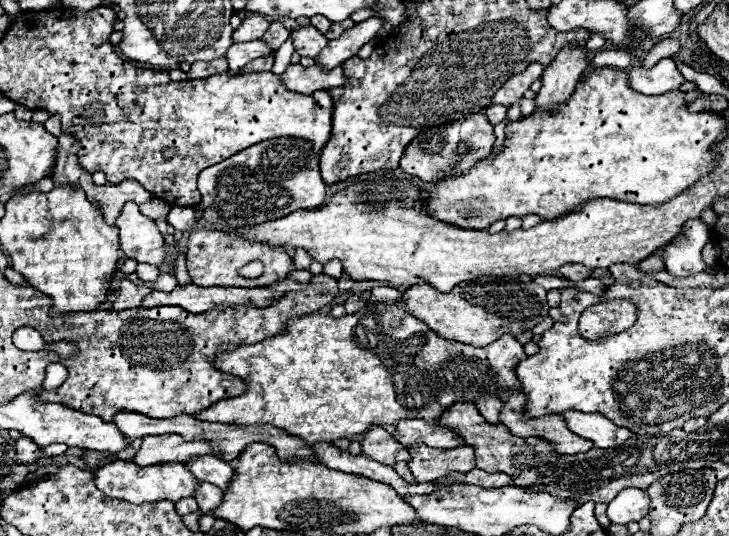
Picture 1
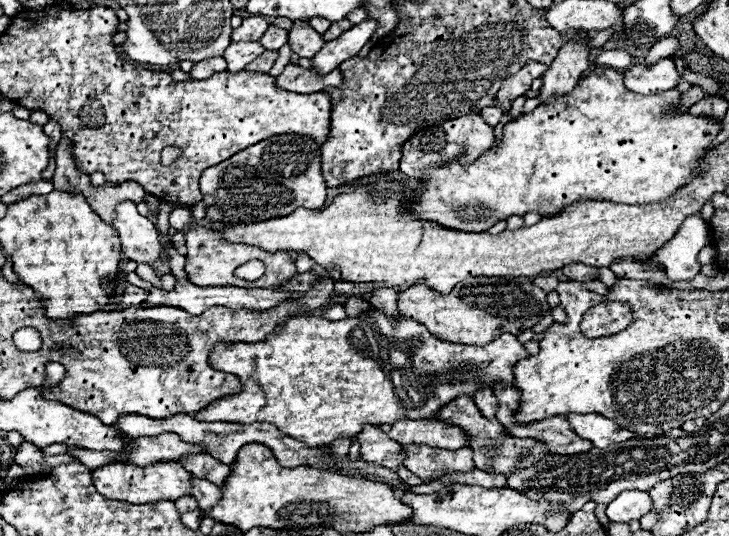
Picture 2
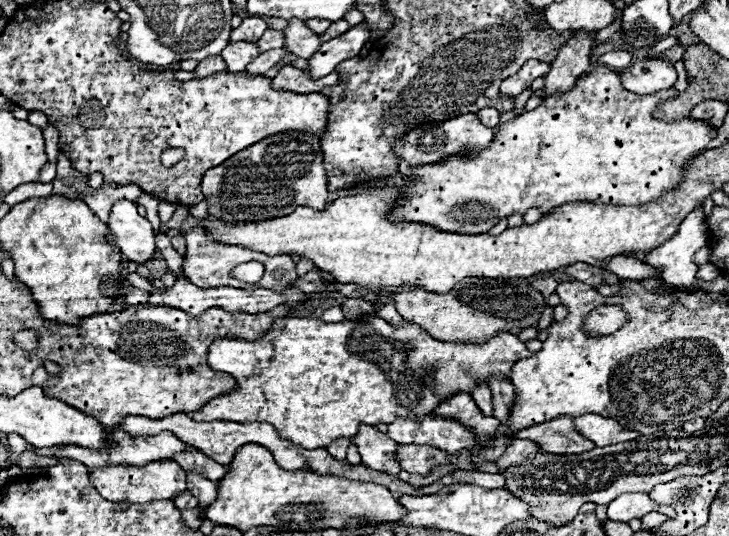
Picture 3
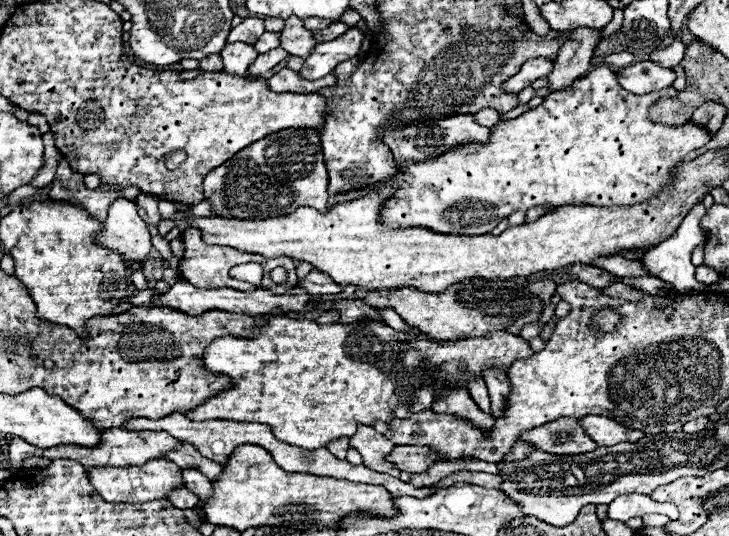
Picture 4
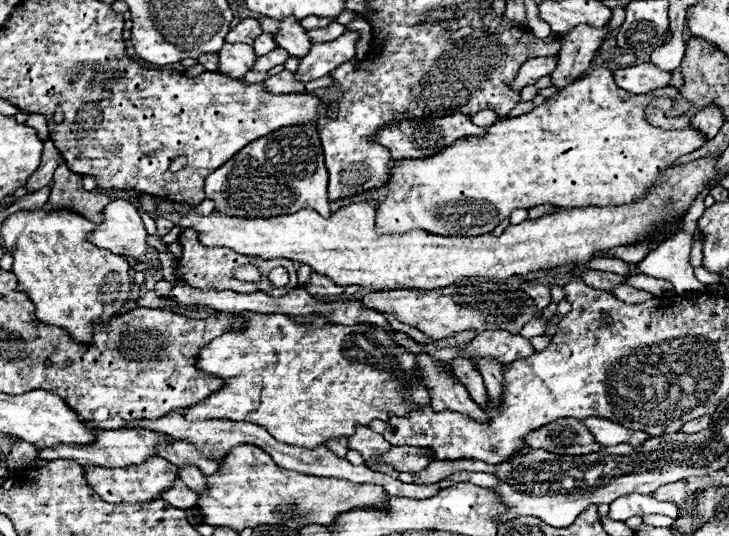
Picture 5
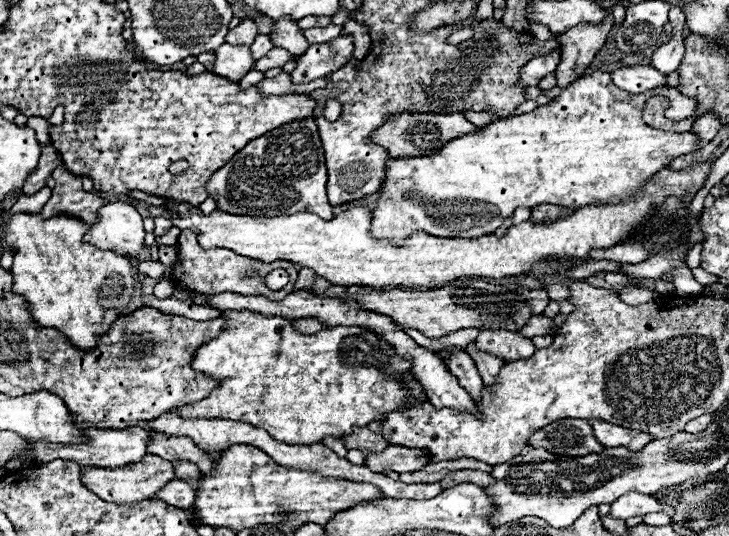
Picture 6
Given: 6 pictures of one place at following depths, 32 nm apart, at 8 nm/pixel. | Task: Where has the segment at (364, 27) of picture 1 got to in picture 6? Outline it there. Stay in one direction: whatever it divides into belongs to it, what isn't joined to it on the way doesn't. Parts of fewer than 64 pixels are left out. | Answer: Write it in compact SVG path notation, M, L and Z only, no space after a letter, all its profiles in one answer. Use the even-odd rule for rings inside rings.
M340 36L332 42L312 44L308 54L300 56L296 62L296 70L292 72L292 82L312 82L316 78L324 78L336 68L344 66L352 58L354 52L354 38Z

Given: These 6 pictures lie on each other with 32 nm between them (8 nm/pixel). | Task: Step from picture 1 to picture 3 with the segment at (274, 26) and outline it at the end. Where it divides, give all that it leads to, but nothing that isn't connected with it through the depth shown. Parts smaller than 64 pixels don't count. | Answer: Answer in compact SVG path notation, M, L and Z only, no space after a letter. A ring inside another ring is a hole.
M268 28L268 30L262 34L262 38L258 40L258 46L260 46L262 52L264 52L264 50L270 50L270 48L282 48L282 46L284 46L284 34L282 34L282 30L272 30L272 28Z

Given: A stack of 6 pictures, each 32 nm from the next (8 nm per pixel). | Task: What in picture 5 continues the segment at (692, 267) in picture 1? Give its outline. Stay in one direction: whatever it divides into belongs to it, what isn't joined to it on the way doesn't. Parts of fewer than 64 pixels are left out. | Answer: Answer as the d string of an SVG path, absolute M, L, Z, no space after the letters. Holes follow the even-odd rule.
M704 190L700 194L700 198L696 198L696 202L692 204L692 210L688 210L688 214L684 216L684 222L682 222L682 228L668 240L668 242L662 242L656 250L652 250L640 264L638 264L638 272L640 274L646 274L646 276L652 276L652 278L662 278L662 280L668 280L674 284L674 290L676 294L680 296L688 296L688 294L698 294L698 292L704 292L704 284L700 284L696 278L694 278L694 268L690 266L690 250L696 242L702 242L702 238L696 238L698 234L698 220L702 218L704 214L704 198L708 196L708 190Z

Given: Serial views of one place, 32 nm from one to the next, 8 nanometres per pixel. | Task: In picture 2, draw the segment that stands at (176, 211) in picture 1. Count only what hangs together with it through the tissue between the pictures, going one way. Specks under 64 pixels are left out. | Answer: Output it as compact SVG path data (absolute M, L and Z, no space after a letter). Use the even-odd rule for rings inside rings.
M176 206L172 212L170 212L170 226L176 228L176 230L190 230L190 224L192 224L192 210L190 208L184 208L184 206Z

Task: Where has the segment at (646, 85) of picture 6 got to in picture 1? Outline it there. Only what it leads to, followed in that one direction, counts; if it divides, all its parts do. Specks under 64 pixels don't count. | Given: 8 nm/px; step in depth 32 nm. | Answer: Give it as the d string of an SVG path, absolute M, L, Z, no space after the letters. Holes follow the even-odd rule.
M672 58L660 60L650 70L646 70L642 66L640 68L632 68L628 74L630 74L630 86L636 92L648 94L648 96L666 94L670 90L678 90L684 84L684 76L680 74L680 70L676 68Z

